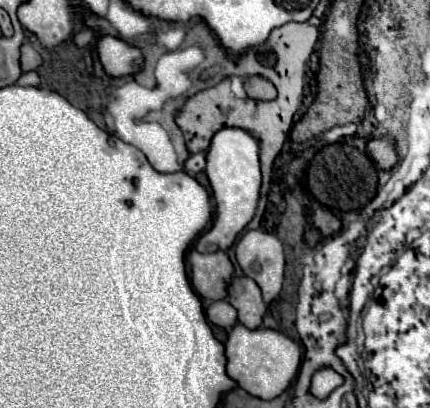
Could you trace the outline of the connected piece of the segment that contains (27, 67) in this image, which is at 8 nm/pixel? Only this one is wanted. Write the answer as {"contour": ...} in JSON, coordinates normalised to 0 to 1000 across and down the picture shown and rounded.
{"contour":[[[70,103],[51,108],[51,137],[47,137],[47,162],[51,176],[70,176],[70,172],[88,172],[98,162],[98,142],[93,132],[79,123],[79,113]]]}

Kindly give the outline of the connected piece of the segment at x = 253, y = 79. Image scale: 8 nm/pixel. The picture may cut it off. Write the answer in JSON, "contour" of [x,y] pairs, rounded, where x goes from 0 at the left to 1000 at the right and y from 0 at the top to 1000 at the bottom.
{"contour":[[[581,186],[577,196],[567,196],[567,216],[572,216],[572,230],[591,245],[637,245],[642,240],[642,211],[633,211],[633,201],[609,186]]]}

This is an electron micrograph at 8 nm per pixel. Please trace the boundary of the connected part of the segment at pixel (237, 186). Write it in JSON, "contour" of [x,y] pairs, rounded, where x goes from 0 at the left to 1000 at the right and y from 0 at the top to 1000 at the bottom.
{"contour":[[[526,309],[521,319],[507,319],[493,338],[493,353],[479,373],[479,426],[493,456],[493,480],[502,500],[502,534],[488,564],[479,564],[460,593],[460,618],[502,618],[502,613],[530,613],[549,578],[572,559],[572,549],[591,534],[600,485],[605,485],[605,456],[609,456],[609,426],[605,426],[605,348],[577,319],[558,319],[544,309]]]}

